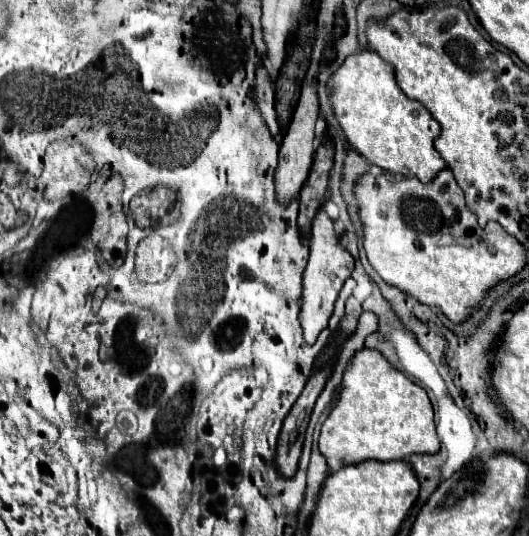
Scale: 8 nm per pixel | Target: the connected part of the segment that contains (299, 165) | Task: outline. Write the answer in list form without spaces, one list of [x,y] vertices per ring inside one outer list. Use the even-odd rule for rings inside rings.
[[[315,81],[311,83],[311,87],[305,87],[301,91],[301,99],[299,105],[293,113],[291,125],[283,137],[281,149],[279,149],[279,165],[275,169],[275,195],[277,195],[277,203],[287,207],[291,201],[295,201],[309,177],[311,165],[313,165],[313,129],[315,129],[315,121],[319,115],[319,103],[317,103],[317,91],[315,91]]]

